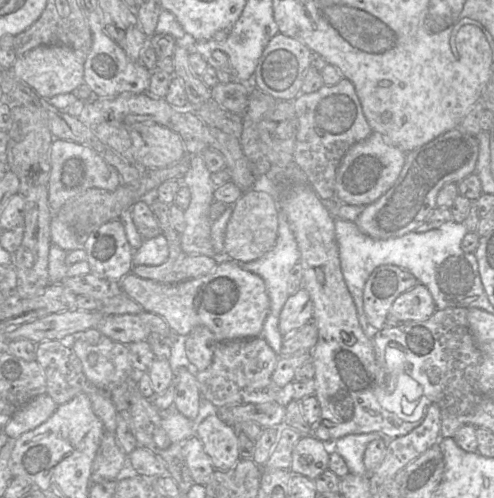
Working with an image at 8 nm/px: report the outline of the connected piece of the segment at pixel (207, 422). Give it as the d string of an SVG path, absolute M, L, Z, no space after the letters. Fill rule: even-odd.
M218 414L209 415L195 425L195 435L202 442L214 469L218 470L228 470L240 459L237 434Z

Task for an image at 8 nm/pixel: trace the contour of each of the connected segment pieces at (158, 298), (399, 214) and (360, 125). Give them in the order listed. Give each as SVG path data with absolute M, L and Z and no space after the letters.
M232 259L219 262L209 274L177 284L143 279L130 272L122 278L120 286L144 311L163 317L178 335L187 336L195 327L206 326L214 334L216 343L258 337L270 312L270 299L264 280L259 275L242 269L239 263Z
M460 128L445 132L420 148L406 153L404 166L393 186L375 202L365 206L354 223L363 234L379 240L413 232L437 207L437 195L446 184L458 184L475 172L478 155L477 136Z
M344 77L333 86L325 84L316 92L300 93L293 100L298 121L294 164L307 176L308 182L324 202L336 200L336 173L346 152L373 132L364 116L352 82Z

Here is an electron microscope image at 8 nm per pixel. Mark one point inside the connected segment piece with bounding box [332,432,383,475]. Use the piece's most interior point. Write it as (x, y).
(351, 447)

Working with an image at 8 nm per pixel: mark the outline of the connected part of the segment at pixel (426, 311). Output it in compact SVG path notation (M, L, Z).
M417 283L394 301L390 313L400 322L425 321L436 310L433 297L428 288Z

